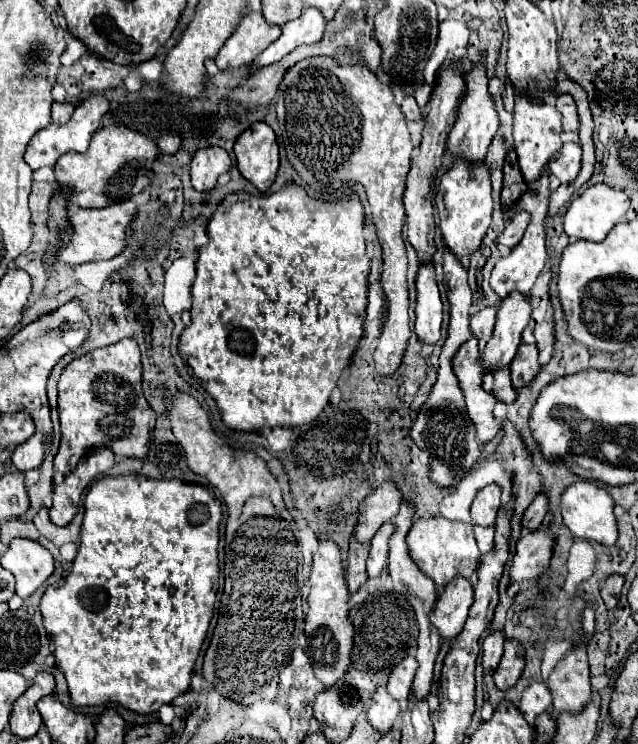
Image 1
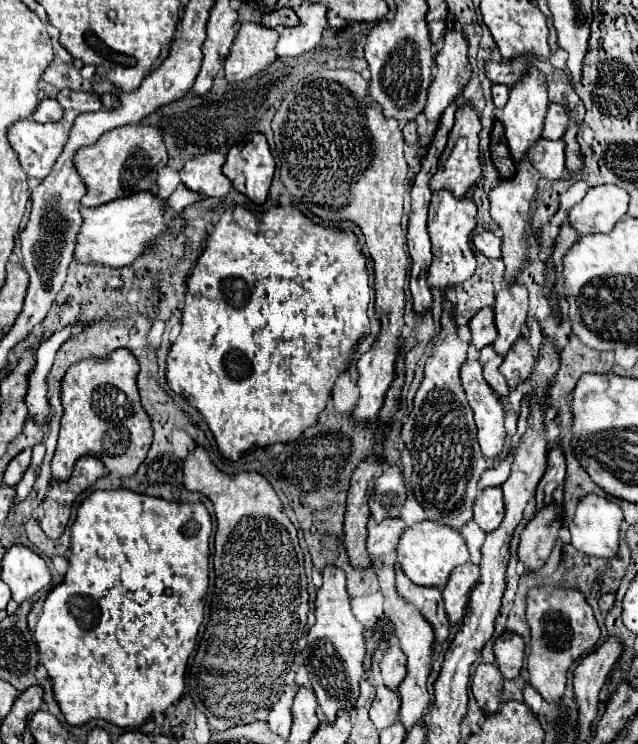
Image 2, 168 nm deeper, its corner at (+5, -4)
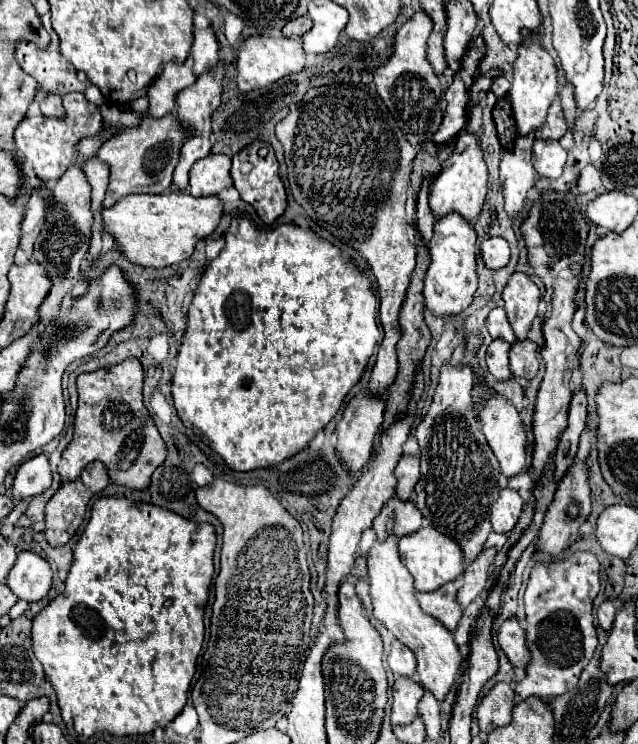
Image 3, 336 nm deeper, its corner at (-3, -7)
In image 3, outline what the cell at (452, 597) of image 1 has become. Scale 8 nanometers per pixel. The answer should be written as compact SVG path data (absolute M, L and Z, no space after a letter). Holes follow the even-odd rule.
M485 549L473 563L465 567L463 583L457 591L457 603L461 605L461 609L467 609L467 605L489 587L489 567L495 555L497 555L495 549Z

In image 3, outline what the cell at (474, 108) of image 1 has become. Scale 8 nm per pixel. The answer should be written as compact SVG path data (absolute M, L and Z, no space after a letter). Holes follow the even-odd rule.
M463 129L455 141L453 153L443 163L441 173L431 183L429 205L435 213L435 219L441 219L449 211L457 211L467 221L473 221L485 203L485 195L487 195L487 165L483 159L483 151L479 147L479 137Z

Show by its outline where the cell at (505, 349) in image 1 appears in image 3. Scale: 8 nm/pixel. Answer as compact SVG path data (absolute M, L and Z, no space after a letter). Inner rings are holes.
M515 271L501 297L505 301L507 319L515 331L515 337L527 339L527 331L537 317L537 305L541 301L539 287L525 273Z

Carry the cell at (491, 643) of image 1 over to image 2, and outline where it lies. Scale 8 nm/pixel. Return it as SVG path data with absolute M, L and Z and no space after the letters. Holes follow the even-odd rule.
M481 664L475 672L473 684L471 684L473 696L477 700L477 706L485 712L485 714L497 714L503 700L503 676L499 674L499 670L493 664Z

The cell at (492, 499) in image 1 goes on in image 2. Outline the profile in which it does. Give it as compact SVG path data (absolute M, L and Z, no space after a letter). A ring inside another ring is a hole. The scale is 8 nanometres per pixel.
M485 488L479 492L479 498L475 500L473 508L475 516L473 520L479 524L481 530L493 532L499 528L503 516L505 516L505 502L503 502L503 492L501 488Z

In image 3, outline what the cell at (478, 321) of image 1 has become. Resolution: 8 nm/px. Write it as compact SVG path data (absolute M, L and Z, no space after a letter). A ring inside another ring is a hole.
M495 307L489 313L489 317L485 321L485 327L487 327L487 331L493 339L503 339L507 343L515 343L515 333L513 333L513 329L507 321L507 315L505 315L503 307Z

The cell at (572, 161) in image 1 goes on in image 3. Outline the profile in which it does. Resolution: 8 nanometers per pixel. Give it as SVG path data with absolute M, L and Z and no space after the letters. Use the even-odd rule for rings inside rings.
M535 141L533 145L533 165L541 177L557 179L563 173L567 161L567 151L559 141Z

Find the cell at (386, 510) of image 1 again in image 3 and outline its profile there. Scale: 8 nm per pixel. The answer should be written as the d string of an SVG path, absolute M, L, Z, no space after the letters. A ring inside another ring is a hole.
M401 457L399 465L395 467L395 477L397 477L397 485L395 485L395 495L399 495L399 499L411 499L413 497L413 489L419 481L419 457Z

